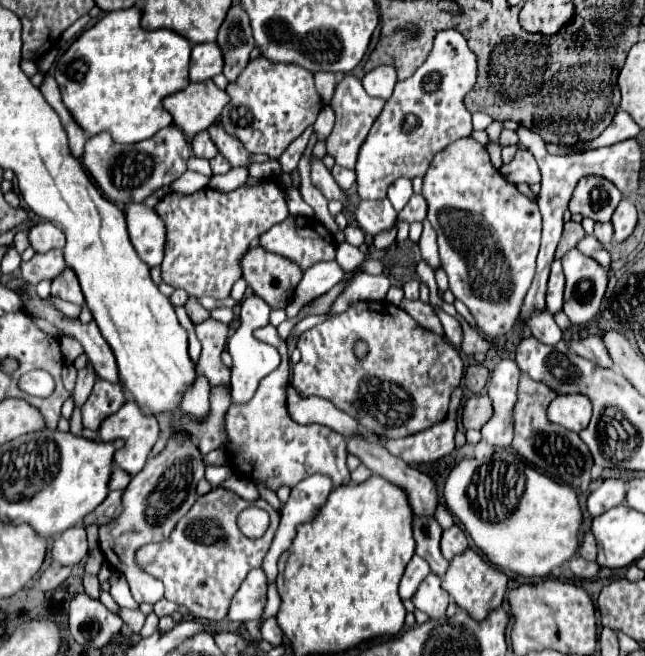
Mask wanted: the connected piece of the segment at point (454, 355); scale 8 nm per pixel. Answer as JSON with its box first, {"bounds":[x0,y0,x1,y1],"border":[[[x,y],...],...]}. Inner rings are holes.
{"bounds":[291,301,463,439],"border":[[[359,301],[351,305],[345,313],[305,331],[299,337],[297,347],[301,351],[301,361],[293,367],[291,385],[303,395],[317,395],[331,401],[337,409],[355,417],[369,433],[379,435],[381,439],[409,437],[443,421],[449,407],[449,395],[463,375],[463,359],[445,337],[425,331],[411,315],[387,301]],[[357,339],[363,339],[369,345],[369,353],[363,361],[357,361],[353,355],[353,343]]]}

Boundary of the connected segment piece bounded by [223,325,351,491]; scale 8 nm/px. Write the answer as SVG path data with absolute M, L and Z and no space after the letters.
M273 325L255 329L253 337L257 341L273 345L281 355L281 365L259 381L259 387L251 401L243 405L233 403L225 413L223 429L227 435L227 443L223 445L223 449L229 453L229 463L235 471L243 473L255 485L265 485L271 491L277 491L285 485L293 489L311 473L329 475L333 487L349 485L351 479L349 469L345 465L347 449L343 435L323 425L299 425L291 421L291 415L287 413L285 389L289 385L289 353L285 341L279 339L277 329Z

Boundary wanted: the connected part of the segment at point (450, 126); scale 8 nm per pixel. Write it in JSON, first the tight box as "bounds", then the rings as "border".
{"bounds":[357,29,477,199],"border":[[[443,29],[435,35],[433,49],[429,51],[425,63],[405,81],[399,81],[395,85],[395,91],[389,101],[385,101],[385,107],[377,121],[373,123],[367,139],[363,141],[357,157],[357,191],[361,199],[385,199],[389,185],[399,177],[423,177],[429,161],[433,155],[441,149],[445,149],[449,143],[469,137],[471,135],[471,113],[463,105],[463,97],[473,89],[477,81],[477,65],[475,65],[475,53],[469,49],[465,37],[455,29]]]}

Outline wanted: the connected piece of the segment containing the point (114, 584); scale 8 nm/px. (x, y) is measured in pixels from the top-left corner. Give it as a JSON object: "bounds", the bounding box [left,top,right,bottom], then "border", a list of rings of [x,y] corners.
{"bounds":[109,571,139,609],"border":[[[115,571],[115,573],[111,575],[109,583],[111,583],[109,593],[111,593],[111,597],[115,599],[115,603],[117,603],[119,607],[125,607],[125,609],[137,609],[137,607],[139,607],[139,605],[135,603],[135,599],[131,597],[131,593],[129,593],[129,585],[127,585],[125,577],[123,577],[119,571]]]}

